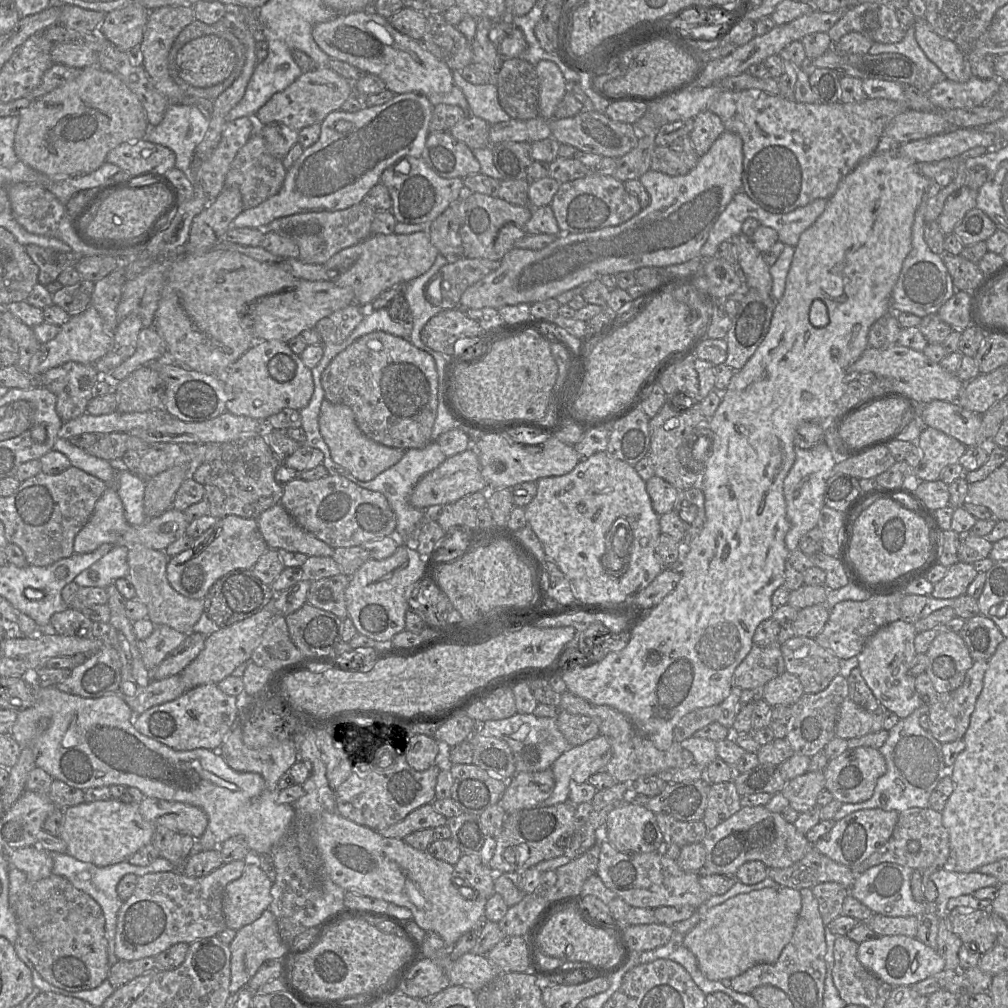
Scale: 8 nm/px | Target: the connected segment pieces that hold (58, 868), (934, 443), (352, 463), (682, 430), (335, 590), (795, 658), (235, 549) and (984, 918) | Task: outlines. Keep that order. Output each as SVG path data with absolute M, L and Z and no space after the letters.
M49 852L53 859L52 873L66 878L75 888L85 892L91 896L101 907L105 917L105 938L107 940L108 953L108 971L117 961L115 955L115 933L117 928L117 916L123 901L118 896L117 885L126 874L135 874L141 877L145 874L156 872L174 871L176 867L167 859L158 857L148 866L137 866L130 864L127 860L109 865L106 867L98 867L92 863L79 861L68 853L60 854L57 852Z
M935 428L924 429L917 440L922 452L920 466L914 470L917 480L938 480L945 467L959 463L966 446L956 438Z
M325 398L320 407L319 429L333 461L361 481L370 481L398 463L406 450L388 447L368 438L358 427L355 415L348 406L333 404Z
M666 394L665 404L660 411L649 420L650 448L649 457L655 475L663 478L678 490L686 490L692 487L702 489L702 474L688 471L679 461L680 446L696 436L706 436L710 440L709 420L700 410L700 404L694 403L688 410L676 411L672 399L678 394Z
M344 573L311 581L307 593L307 602L325 611L330 611L341 620L348 617L345 591L350 576Z
M794 636L780 645L787 672L801 682L804 693L824 690L840 674L839 658L821 647L815 638Z
M228 515L193 538L192 548L169 558L166 576L171 587L183 596L203 599L210 587L225 574L237 570L251 570L262 554L270 549L254 518Z
M953 909L948 918L962 945L980 957L997 943L992 920L985 910Z

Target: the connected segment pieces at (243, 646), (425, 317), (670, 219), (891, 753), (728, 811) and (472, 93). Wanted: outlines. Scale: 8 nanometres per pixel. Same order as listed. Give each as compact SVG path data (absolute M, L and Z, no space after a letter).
M272 599L264 608L249 618L221 627L208 635L202 651L180 674L186 690L205 684L218 684L232 675L236 667L250 662L252 652L260 643L270 618L275 614L277 613L274 599Z
M438 254L435 262L427 272L401 287L401 294L403 294L407 300L410 307L410 313L414 318L410 342L426 353L428 353L427 351L429 347L427 347L421 340L421 330L430 318L443 311L440 307L434 305L427 297L427 284L447 263L447 258L442 254Z
M724 131L712 144L708 152L702 155L696 166L685 175L669 176L649 170L639 180L650 197L647 207L628 221L612 227L587 233L559 234L549 245L540 250L512 248L500 260L500 266L465 290L460 299L462 309L481 309L492 307L499 309L519 303L533 304L577 286L599 279L602 275L619 272L634 272L642 267L667 267L681 264L700 256L709 232L732 200L741 191L743 171L743 141L735 133Z
M922 704L889 730L887 740L879 749L886 761L886 772L877 780L873 795L864 802L843 803L833 818L835 822L862 809L880 808L884 811L902 812L913 807L930 807L932 791L944 776L950 775L950 769L944 762L942 743L919 724L919 717L928 711L929 706Z
M733 781L711 784L702 818L706 828L713 829L736 813L741 808L740 797Z
M456 70L452 71L452 75L455 85L462 90L468 102L470 112L468 116L479 117L490 125L511 119L499 104L497 84L472 84Z

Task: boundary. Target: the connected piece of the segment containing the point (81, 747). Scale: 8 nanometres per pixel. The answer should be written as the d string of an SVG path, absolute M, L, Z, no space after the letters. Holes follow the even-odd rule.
M55 686L50 687L35 687L35 701L33 705L23 711L18 712L17 719L14 725L11 728L11 735L18 742L20 749L22 750L25 747L30 747L33 751L34 762L37 767L43 769L47 772L53 779L60 780L69 786L86 790L88 788L97 788L97 787L110 787L111 785L123 785L126 787L135 787L138 788L145 797L157 798L166 801L172 802L181 802L196 806L201 808L208 817L208 824L199 839L196 840L196 849L201 850L212 850L218 849L219 846L234 836L243 836L251 849L246 858L244 859L245 864L255 864L259 866L259 855L260 854L271 854L272 849L279 841L285 836L289 830L293 819L294 819L294 809L291 804L278 803L277 792L270 792L266 788L265 781L260 774L254 772L237 772L233 770L219 754L218 750L209 750L205 748L197 748L187 751L178 751L168 747L165 744L162 744L152 738L149 738L135 729L133 726L133 711L126 704L126 702L120 698L117 694L111 694L102 696L100 698L84 698L78 695L72 695L64 693L58 690ZM41 718L49 718L49 727L44 730L42 733L38 733L38 722ZM67 730L73 730L77 734L77 744L71 747L64 747L62 745L62 739Z

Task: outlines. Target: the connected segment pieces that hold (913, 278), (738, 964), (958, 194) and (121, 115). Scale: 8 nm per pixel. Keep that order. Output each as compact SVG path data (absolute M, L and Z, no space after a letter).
M958 156L946 158L944 161L940 160L918 165L920 173L929 180L929 187L915 213L912 226L912 249L902 265L900 275L893 288L891 308L896 313L911 313L923 318L929 314L938 313L941 306L956 292L942 256L933 253L924 239L924 224L928 200L934 197L941 189L935 178L945 169L952 169L953 173L955 173L958 167Z
M789 887L741 893L709 908L700 922L684 935L683 944L695 955L707 979L732 979L757 964L772 964L779 959L793 937L801 906L800 892Z
M964 185L947 198L937 220L944 235L952 234L966 213L976 207L977 194L978 190Z
M88 66L74 80L31 101L19 114L15 131L16 156L32 169L50 177L73 177L91 173L106 162L107 154L125 142L145 139L150 129L145 110L128 86L115 74L99 66Z

